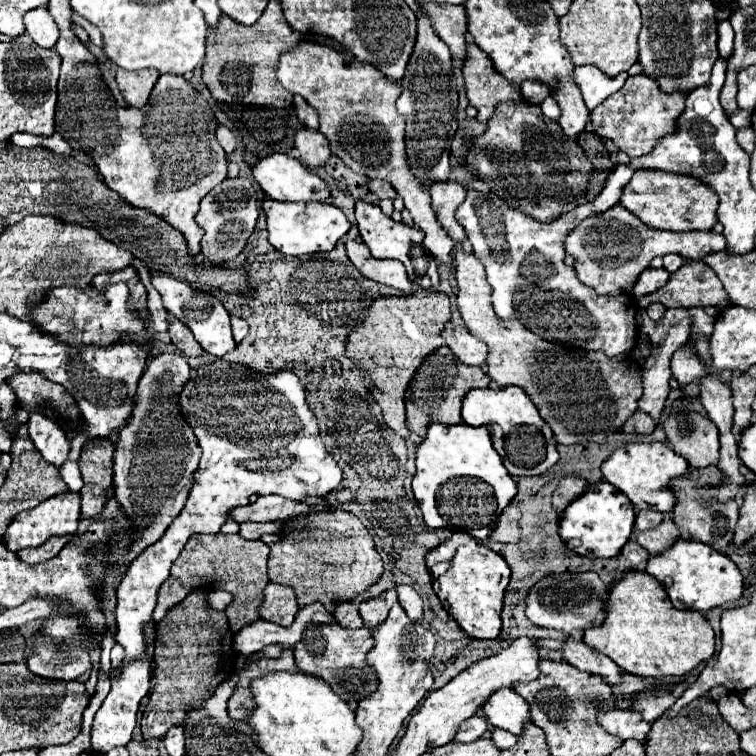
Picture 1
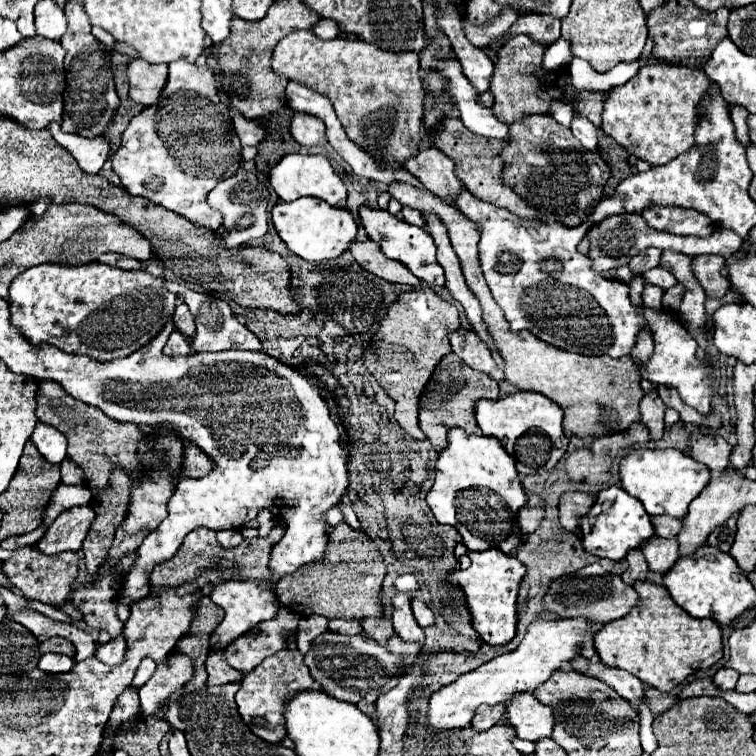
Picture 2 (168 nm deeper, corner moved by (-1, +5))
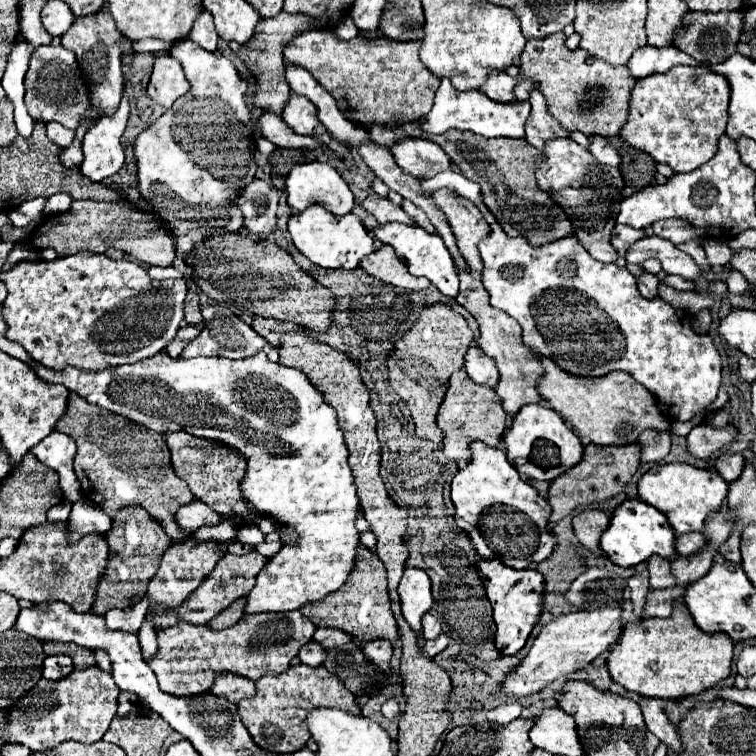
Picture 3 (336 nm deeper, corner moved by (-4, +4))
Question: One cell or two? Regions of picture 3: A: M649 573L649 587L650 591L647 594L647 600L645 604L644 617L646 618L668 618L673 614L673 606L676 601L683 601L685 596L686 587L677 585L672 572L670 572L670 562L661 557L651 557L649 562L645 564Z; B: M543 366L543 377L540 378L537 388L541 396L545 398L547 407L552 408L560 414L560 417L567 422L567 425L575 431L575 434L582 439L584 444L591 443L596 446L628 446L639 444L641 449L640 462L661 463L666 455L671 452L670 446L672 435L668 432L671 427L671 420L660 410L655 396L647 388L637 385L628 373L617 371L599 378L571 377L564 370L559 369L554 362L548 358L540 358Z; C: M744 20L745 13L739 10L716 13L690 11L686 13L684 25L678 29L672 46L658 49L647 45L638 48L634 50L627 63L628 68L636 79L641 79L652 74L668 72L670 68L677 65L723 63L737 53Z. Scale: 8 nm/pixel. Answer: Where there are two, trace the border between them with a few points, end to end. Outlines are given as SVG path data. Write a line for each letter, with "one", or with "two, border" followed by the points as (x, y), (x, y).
A: two, border (677, 585), (663, 588), (650, 591)
B: two, border (667, 431), (658, 432), (648, 428), (637, 438), (637, 442)
C: two, border (673, 45), (685, 51), (697, 64)

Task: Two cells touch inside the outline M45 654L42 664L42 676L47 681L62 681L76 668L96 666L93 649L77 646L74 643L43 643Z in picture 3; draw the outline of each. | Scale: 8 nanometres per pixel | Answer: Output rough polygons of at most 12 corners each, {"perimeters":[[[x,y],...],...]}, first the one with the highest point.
{"perimeters":[[[45,642],[47,656],[66,655],[76,668],[97,665],[93,649]],[[45,655],[42,676],[62,681],[75,670],[66,655]]]}

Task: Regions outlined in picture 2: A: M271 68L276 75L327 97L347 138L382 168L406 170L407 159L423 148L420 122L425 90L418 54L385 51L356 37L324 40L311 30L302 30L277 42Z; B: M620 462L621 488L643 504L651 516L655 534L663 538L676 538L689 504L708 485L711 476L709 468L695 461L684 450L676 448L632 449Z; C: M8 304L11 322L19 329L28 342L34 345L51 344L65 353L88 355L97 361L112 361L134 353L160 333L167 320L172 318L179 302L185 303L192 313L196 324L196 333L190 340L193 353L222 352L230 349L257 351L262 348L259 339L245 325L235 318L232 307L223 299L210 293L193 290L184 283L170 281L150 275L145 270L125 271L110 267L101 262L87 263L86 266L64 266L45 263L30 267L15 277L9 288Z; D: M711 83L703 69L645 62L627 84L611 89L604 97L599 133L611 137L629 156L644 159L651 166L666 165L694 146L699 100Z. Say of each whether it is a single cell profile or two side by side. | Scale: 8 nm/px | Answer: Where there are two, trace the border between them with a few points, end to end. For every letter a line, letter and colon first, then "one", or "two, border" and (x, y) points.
A: one
B: two, border (651, 516), (663, 513), (680, 519)
C: two, border (163, 278), (162, 283), (179, 301)
D: one

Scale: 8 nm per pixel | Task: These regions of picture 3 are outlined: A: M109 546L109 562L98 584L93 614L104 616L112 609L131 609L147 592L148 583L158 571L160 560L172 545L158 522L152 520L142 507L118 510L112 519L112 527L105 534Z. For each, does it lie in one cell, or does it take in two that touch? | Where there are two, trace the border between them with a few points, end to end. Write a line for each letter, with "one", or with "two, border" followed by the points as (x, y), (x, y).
A: one

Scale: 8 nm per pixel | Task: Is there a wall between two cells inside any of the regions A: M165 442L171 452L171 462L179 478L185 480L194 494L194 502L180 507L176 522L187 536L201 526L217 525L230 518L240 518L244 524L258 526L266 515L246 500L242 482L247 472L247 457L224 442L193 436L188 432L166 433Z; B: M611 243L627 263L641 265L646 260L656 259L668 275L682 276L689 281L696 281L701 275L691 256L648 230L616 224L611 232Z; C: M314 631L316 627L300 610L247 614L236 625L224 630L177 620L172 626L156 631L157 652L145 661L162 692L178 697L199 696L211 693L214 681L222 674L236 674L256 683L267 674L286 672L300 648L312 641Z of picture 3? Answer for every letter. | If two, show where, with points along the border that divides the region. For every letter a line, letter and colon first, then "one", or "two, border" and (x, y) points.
A: two, border (195, 499), (200, 499), (227, 519)
B: two, border (648, 233), (640, 237), (625, 252), (624, 256)
C: one

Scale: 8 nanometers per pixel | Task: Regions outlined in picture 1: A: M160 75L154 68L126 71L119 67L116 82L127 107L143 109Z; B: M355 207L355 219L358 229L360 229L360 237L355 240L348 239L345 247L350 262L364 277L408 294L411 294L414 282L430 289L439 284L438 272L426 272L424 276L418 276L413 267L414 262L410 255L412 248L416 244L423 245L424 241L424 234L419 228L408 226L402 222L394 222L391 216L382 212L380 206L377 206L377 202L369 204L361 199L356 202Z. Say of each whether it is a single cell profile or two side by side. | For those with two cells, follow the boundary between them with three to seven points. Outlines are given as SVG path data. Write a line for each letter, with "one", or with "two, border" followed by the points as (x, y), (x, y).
A: one
B: two, border (360, 236), (360, 239), (376, 258), (397, 259), (406, 269), (409, 278), (413, 282)

